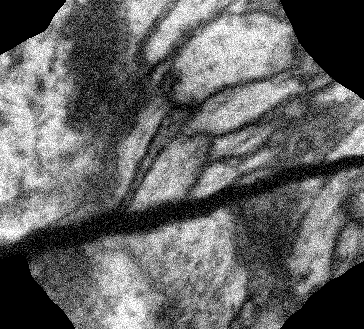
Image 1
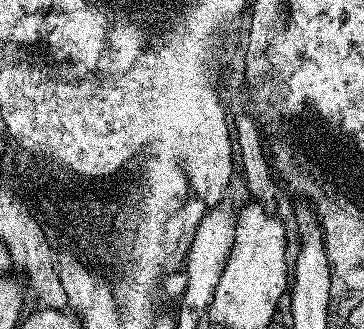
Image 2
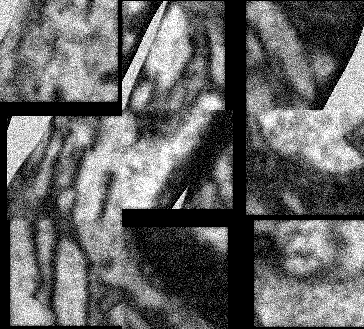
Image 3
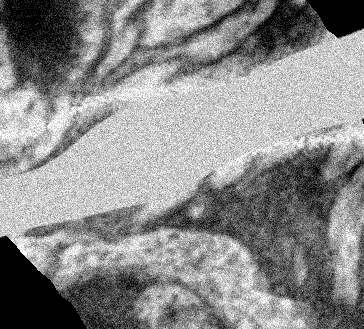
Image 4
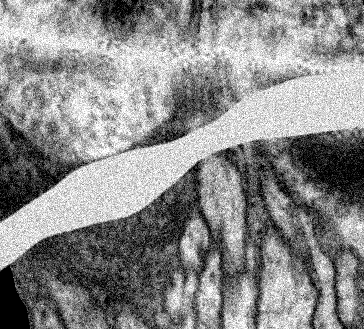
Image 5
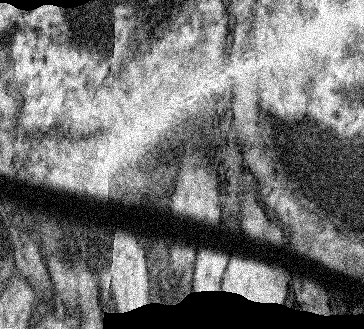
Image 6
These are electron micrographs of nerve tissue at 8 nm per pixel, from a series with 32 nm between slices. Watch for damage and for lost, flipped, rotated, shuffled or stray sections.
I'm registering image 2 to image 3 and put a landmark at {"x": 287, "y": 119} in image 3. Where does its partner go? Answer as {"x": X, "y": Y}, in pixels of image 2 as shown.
{"x": 39, "y": 121}

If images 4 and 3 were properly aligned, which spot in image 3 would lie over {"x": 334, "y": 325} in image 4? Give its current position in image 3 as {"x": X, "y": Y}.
{"x": 271, "y": 171}

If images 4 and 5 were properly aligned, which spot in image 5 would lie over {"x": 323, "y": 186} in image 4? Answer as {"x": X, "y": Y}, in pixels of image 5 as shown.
{"x": 114, "y": 298}

